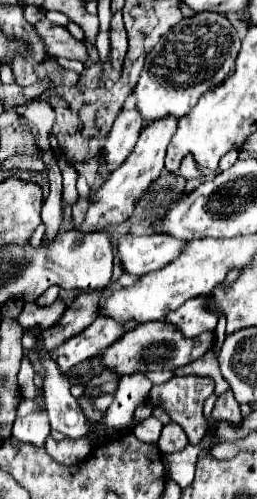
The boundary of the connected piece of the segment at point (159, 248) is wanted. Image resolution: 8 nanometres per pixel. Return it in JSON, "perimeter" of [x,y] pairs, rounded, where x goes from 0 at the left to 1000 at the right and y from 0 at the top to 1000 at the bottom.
{"perimeter":[[[475,471],[451,479],[467,523],[482,531],[482,543],[521,551],[568,551],[591,543],[615,543],[615,535],[654,531],[724,487],[708,479],[661,479],[661,471]]]}

